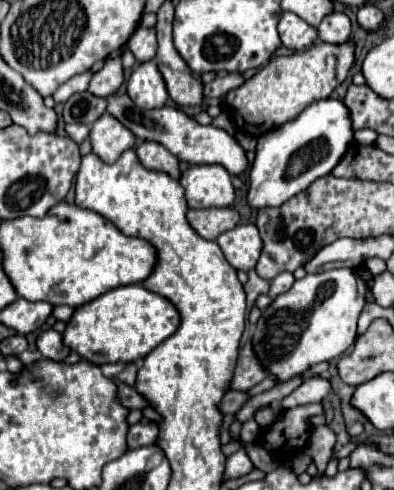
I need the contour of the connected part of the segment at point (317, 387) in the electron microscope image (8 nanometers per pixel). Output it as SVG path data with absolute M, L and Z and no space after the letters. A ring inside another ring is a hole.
M309 378L305 380L297 390L293 390L287 398L281 400L281 408L289 410L301 404L311 404L311 402L323 402L331 392L331 384L323 378Z

